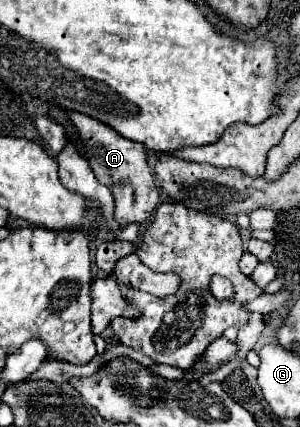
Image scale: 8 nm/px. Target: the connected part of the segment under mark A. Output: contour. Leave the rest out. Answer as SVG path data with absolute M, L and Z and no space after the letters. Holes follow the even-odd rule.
M69 111L71 123L77 127L79 137L85 147L85 159L89 161L95 177L103 183L113 187L115 197L115 217L121 225L125 223L145 223L151 219L155 207L159 205L159 191L155 185L155 179L151 175L151 169L147 165L147 153L145 145L127 141L125 137L119 137L115 129L109 125L103 125L103 121L95 121L93 117L87 117L85 113ZM113 183L125 183L125 185L113 185Z

